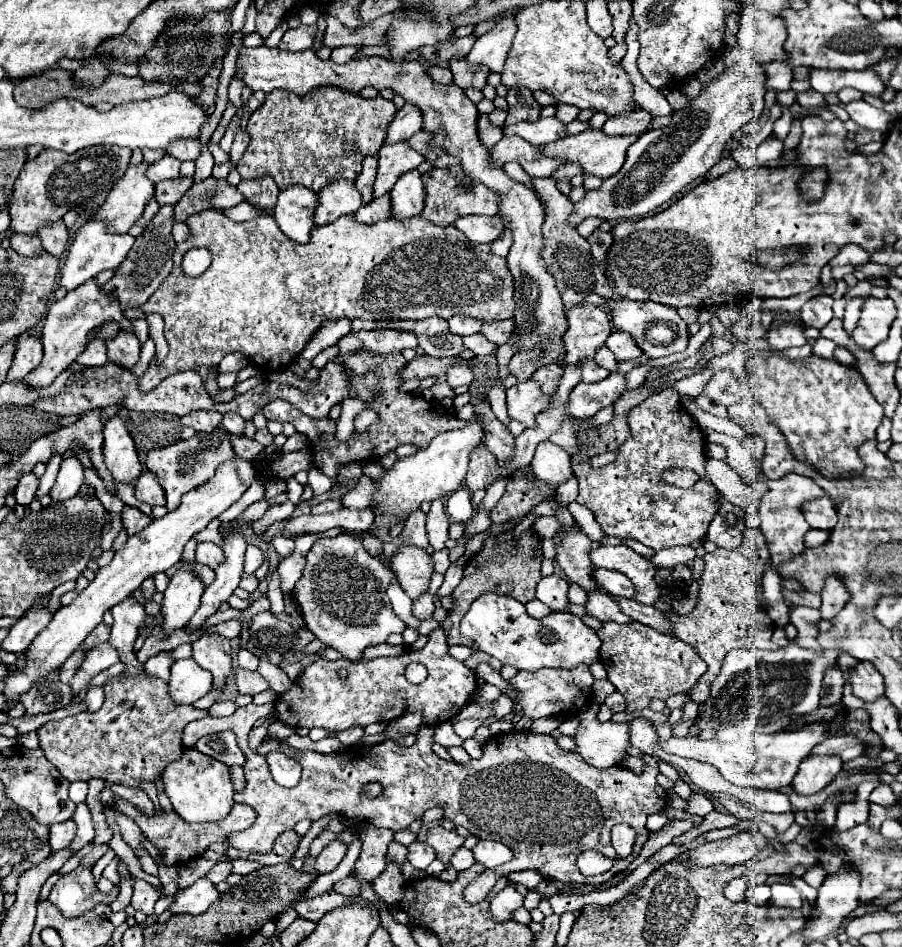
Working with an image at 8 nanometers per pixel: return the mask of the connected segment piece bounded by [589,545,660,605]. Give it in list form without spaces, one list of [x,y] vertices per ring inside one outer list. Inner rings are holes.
[[[599,545],[589,551],[589,559],[595,567],[613,569],[625,573],[637,587],[633,601],[645,605],[654,605],[660,597],[660,587],[655,585],[655,567],[649,559],[641,557],[625,545]]]

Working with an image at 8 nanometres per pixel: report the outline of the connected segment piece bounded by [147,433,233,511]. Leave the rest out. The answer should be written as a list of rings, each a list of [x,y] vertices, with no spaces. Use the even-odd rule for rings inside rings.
[[[219,433],[219,435],[207,437],[207,439],[193,437],[189,441],[177,441],[175,445],[169,445],[165,449],[151,451],[147,455],[147,469],[157,473],[159,483],[163,485],[165,497],[167,497],[165,507],[167,507],[167,511],[173,511],[179,507],[179,501],[187,491],[199,487],[203,481],[207,481],[207,477],[213,477],[217,465],[231,457],[233,457],[233,445],[229,441],[229,435]],[[179,473],[183,473],[183,477],[179,477]]]

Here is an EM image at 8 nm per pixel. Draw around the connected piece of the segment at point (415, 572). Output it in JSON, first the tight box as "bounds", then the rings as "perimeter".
{"bounds":[391,543,433,599],"perimeter":[[[399,543],[397,553],[391,557],[391,569],[395,571],[399,585],[407,591],[411,599],[415,599],[429,587],[433,561],[425,553],[425,549],[409,543]]]}

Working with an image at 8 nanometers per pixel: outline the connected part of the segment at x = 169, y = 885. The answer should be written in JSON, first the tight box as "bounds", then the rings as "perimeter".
{"bounds":[159,867,179,895],"perimeter":[[[159,867],[159,879],[163,883],[163,893],[165,895],[173,895],[177,893],[177,879],[179,879],[179,871],[177,867]]]}

